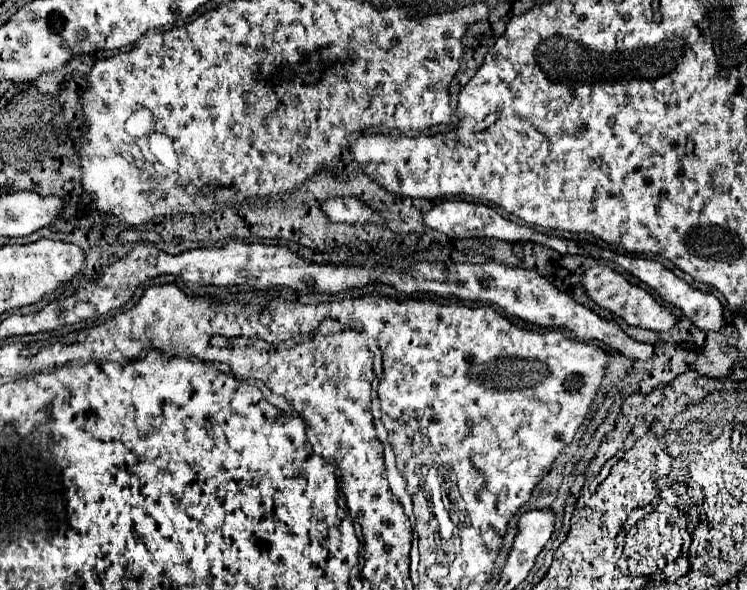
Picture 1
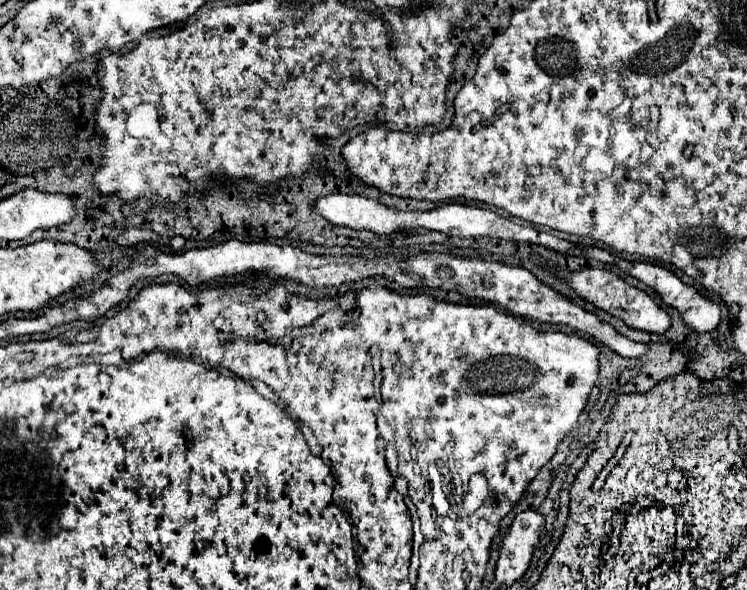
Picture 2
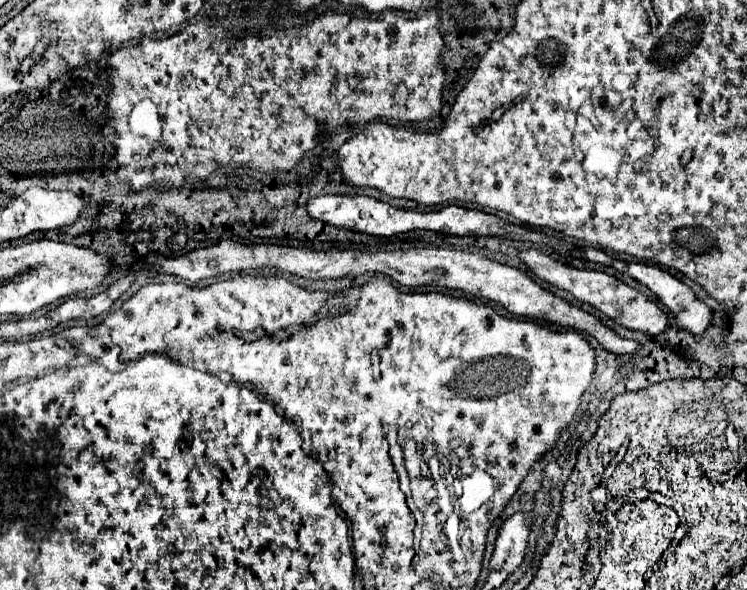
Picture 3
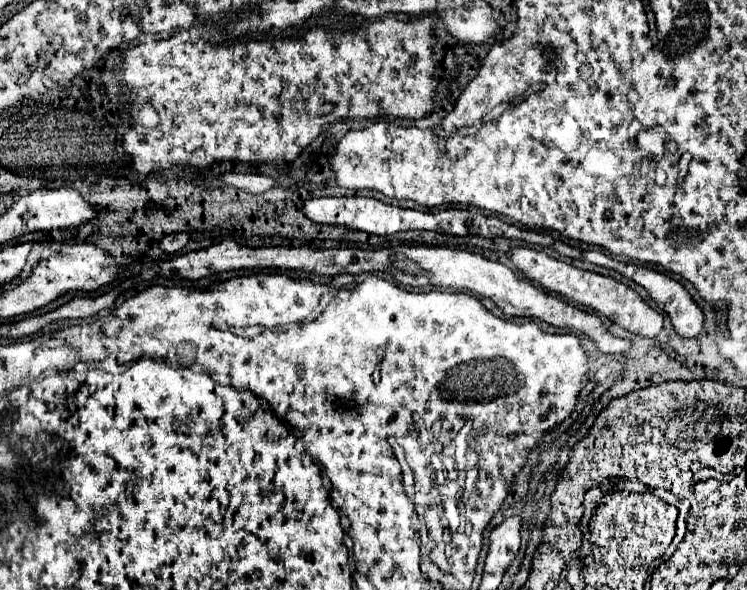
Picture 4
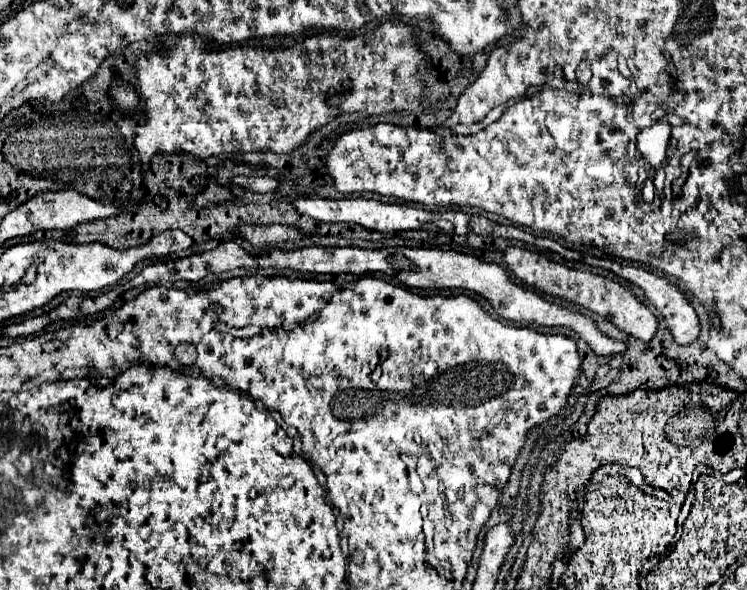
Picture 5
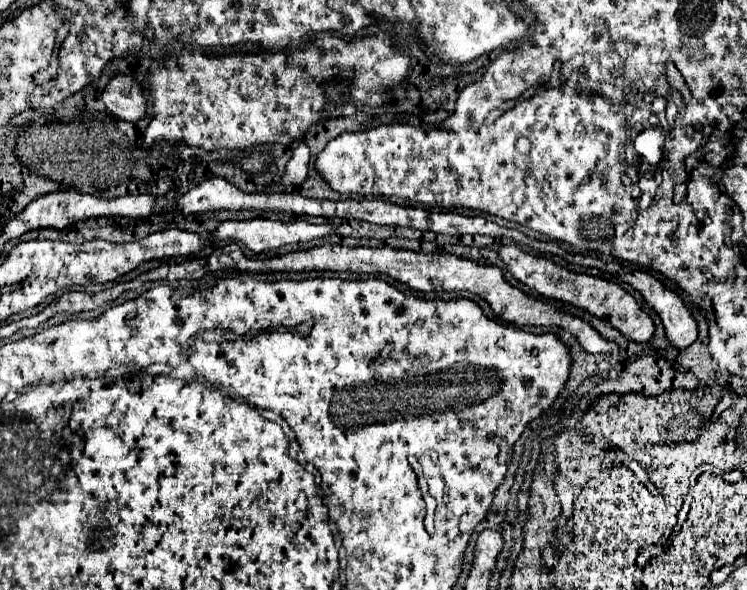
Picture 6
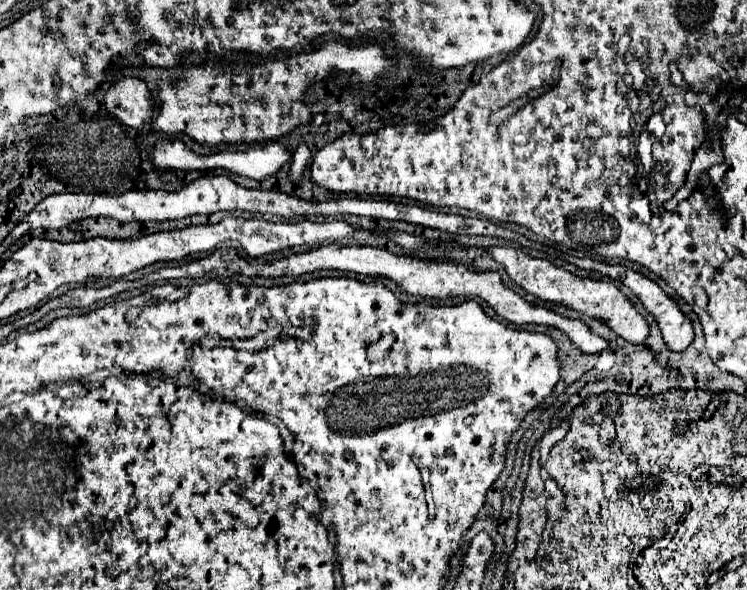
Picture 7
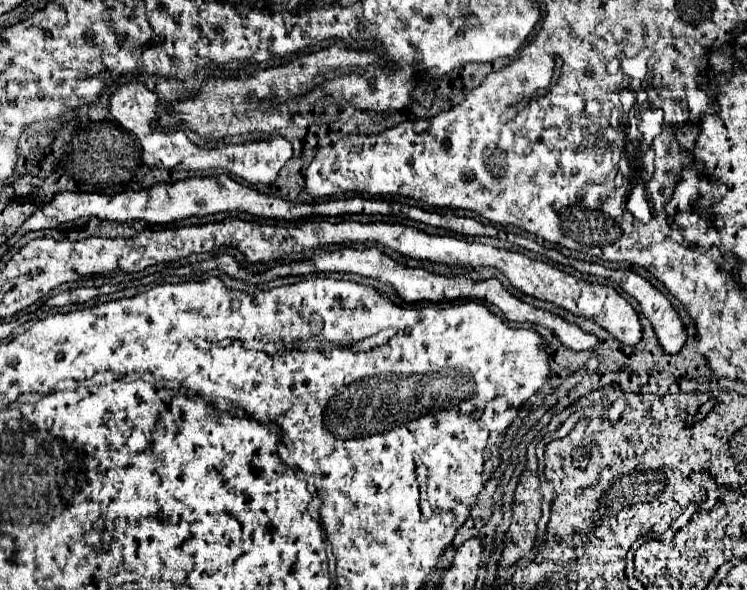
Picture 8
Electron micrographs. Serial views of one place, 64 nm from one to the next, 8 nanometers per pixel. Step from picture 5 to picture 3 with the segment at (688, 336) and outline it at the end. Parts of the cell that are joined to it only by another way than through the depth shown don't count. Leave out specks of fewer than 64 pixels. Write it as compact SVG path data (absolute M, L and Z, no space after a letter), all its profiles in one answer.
M614 260L614 268L616 268L618 272L630 270L630 278L634 278L634 280L642 282L644 286L648 286L648 288L652 290L652 294L656 294L656 298L658 298L664 306L670 308L670 312L672 312L674 318L676 318L676 324L678 324L682 330L686 330L686 332L690 332L690 334L702 334L702 332L710 326L712 310L710 310L706 304L702 304L702 302L694 296L694 292L692 292L686 284L682 284L678 278L674 278L670 272L664 272L664 270L660 270L658 266L640 264L640 262L630 262L630 264L628 264L628 262L622 262L622 260Z

